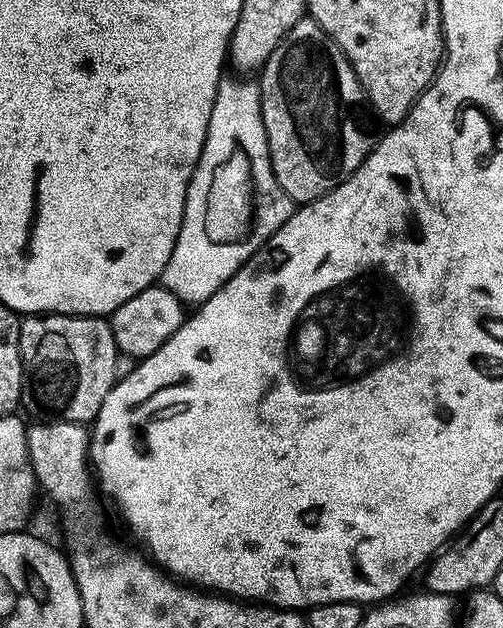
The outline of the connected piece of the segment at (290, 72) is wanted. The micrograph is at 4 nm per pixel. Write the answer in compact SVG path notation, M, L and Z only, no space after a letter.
M298 21L285 34L273 55L269 55L263 64L257 84L273 175L292 202L306 203L324 197L329 190L336 189L350 173L357 171L357 167L361 167L361 163L375 149L375 142L381 136L375 110L367 102L367 95L353 67L347 62L347 56L316 21Z

